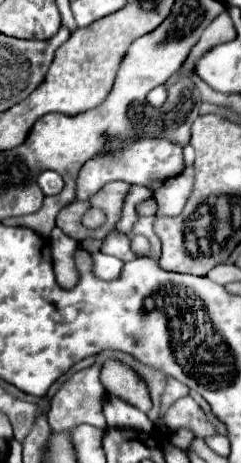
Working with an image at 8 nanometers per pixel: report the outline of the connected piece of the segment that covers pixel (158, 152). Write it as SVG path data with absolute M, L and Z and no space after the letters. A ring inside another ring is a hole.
M110 137L108 145L90 159L76 183L76 197L80 201L90 201L92 195L96 195L106 183L110 181L126 181L132 185L154 185L156 181L166 181L172 177L178 177L184 171L184 157L182 147L158 137L134 137L134 139L122 139L122 137Z

